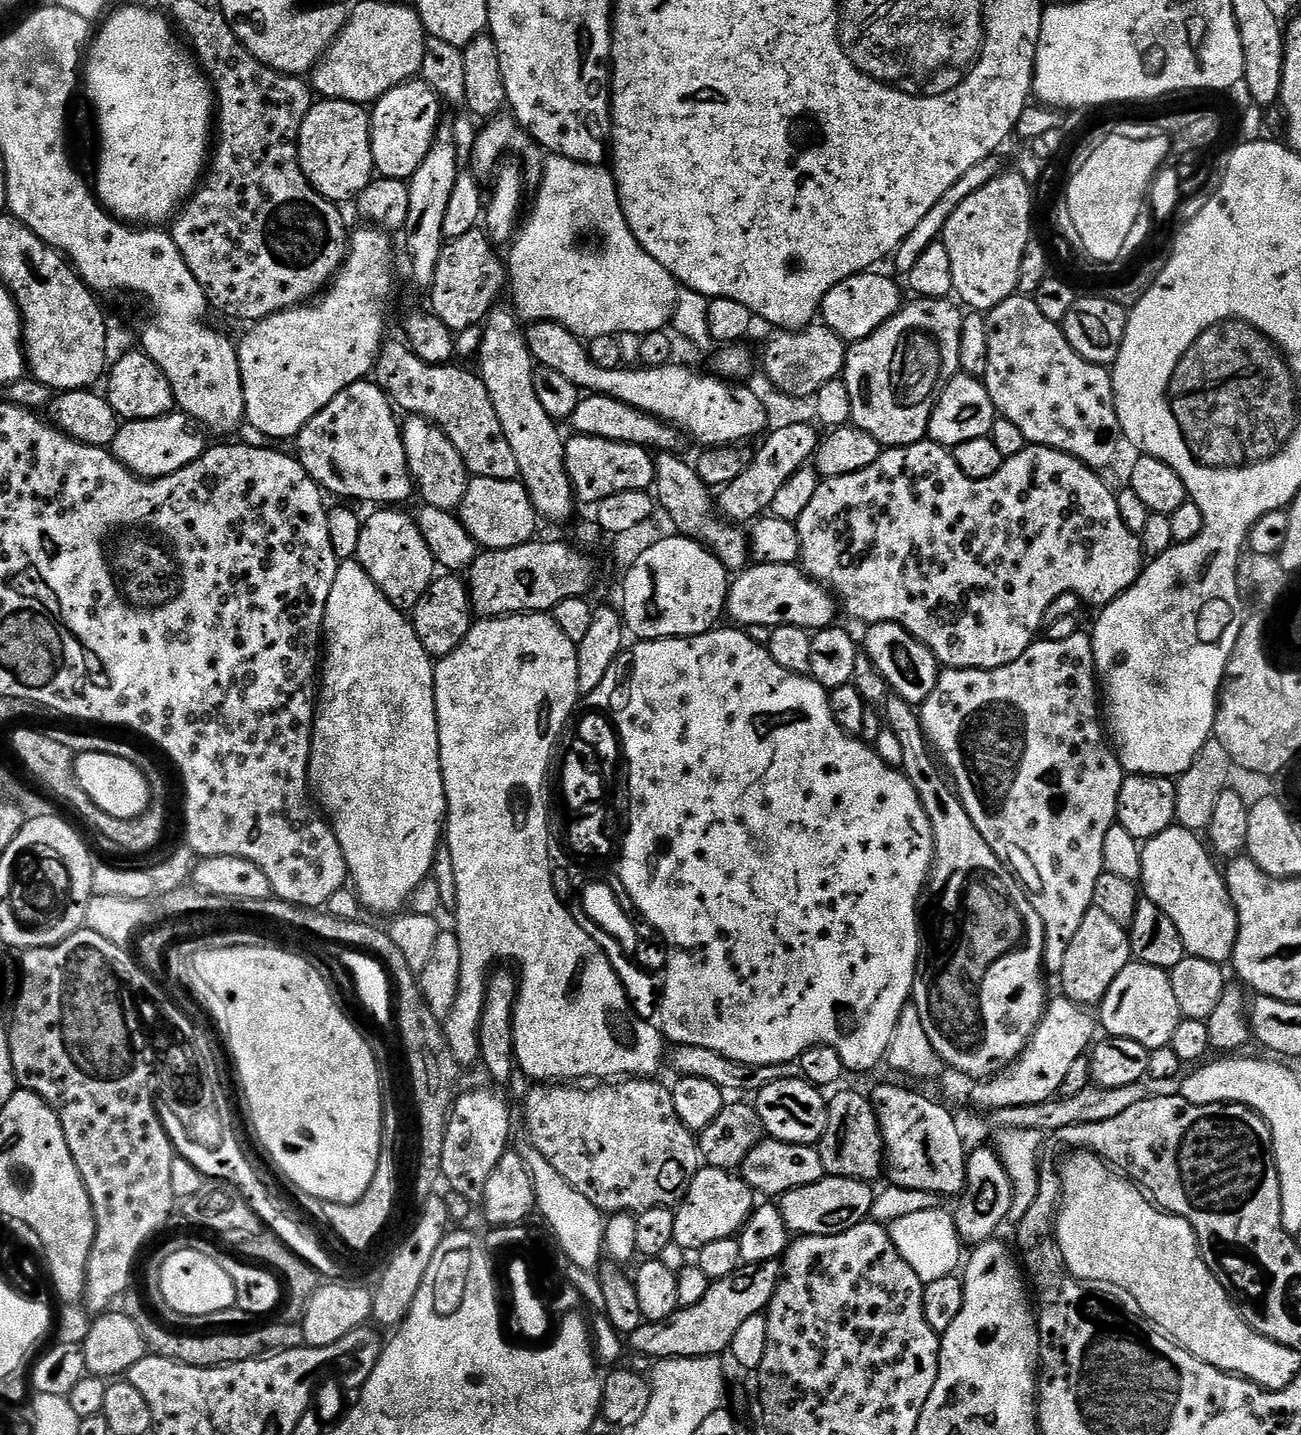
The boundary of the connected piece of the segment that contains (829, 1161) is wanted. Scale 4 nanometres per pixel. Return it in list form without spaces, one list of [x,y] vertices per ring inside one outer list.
[[[840,1092],[828,1100],[826,1130],[818,1145],[822,1166],[830,1176],[873,1182],[882,1176],[882,1141],[871,1099],[860,1092]]]

